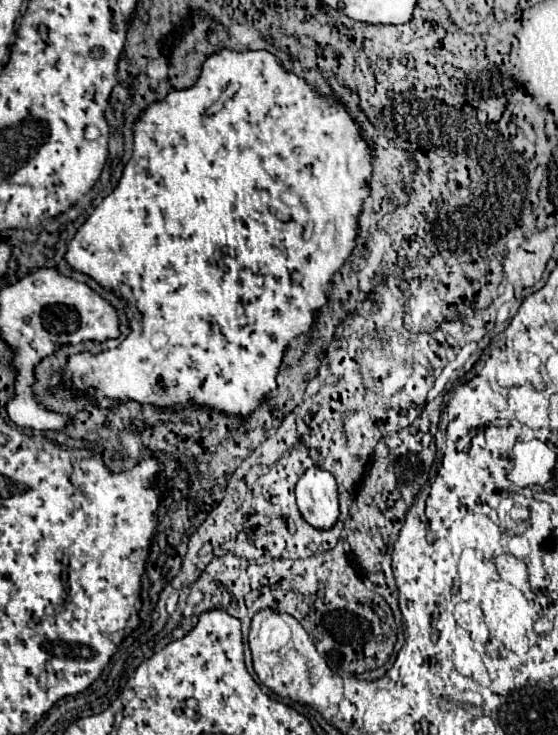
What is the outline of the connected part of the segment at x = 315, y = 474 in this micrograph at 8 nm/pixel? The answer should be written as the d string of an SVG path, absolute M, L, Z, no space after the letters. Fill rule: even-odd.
M310 467L302 475L296 485L296 501L306 523L316 529L332 529L338 521L336 481L320 467Z

